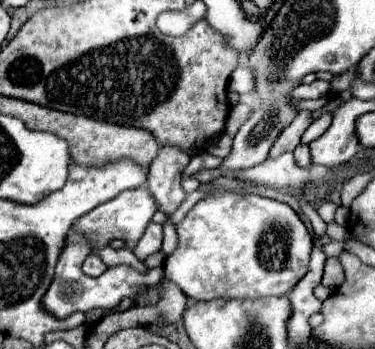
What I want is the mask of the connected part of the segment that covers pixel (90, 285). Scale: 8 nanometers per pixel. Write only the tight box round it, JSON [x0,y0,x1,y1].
[42,233,164,317]

